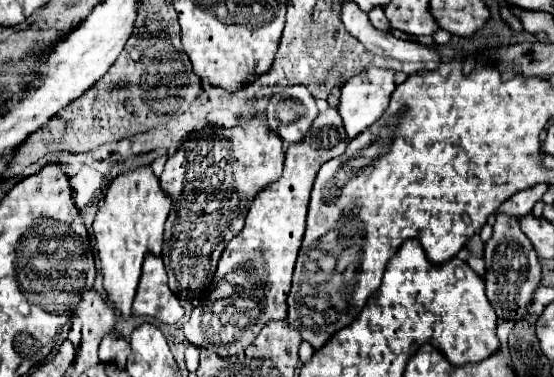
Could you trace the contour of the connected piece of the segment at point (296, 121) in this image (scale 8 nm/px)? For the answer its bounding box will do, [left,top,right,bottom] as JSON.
[267,85,317,145]

